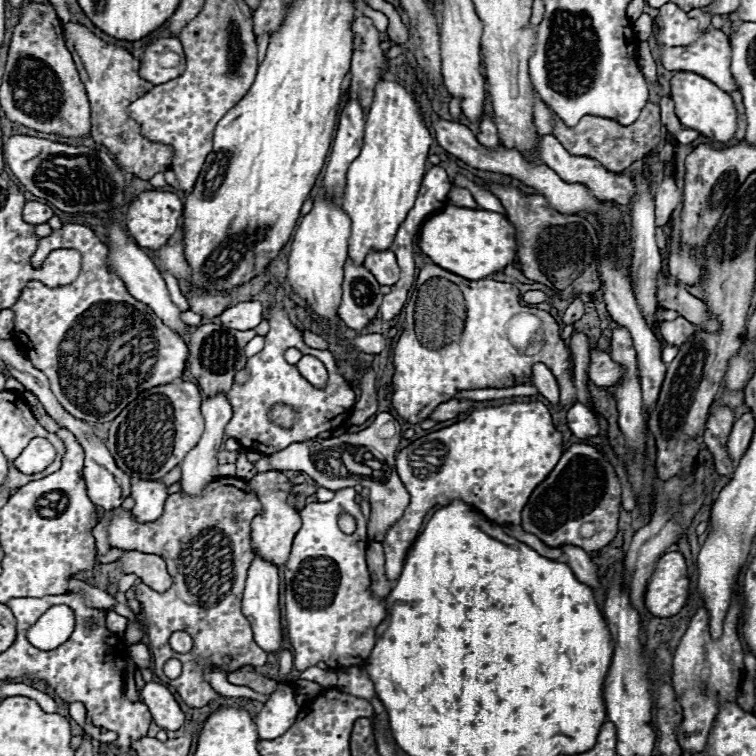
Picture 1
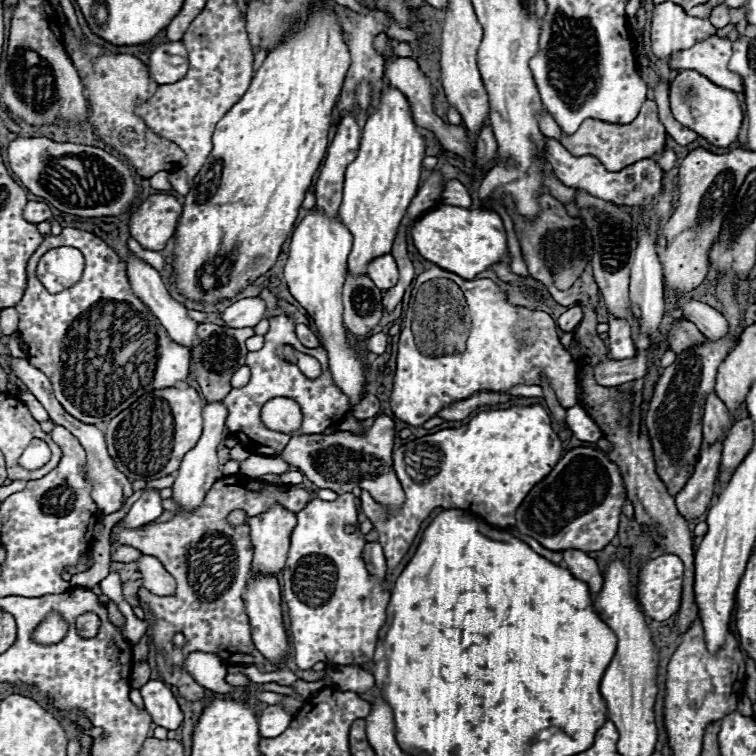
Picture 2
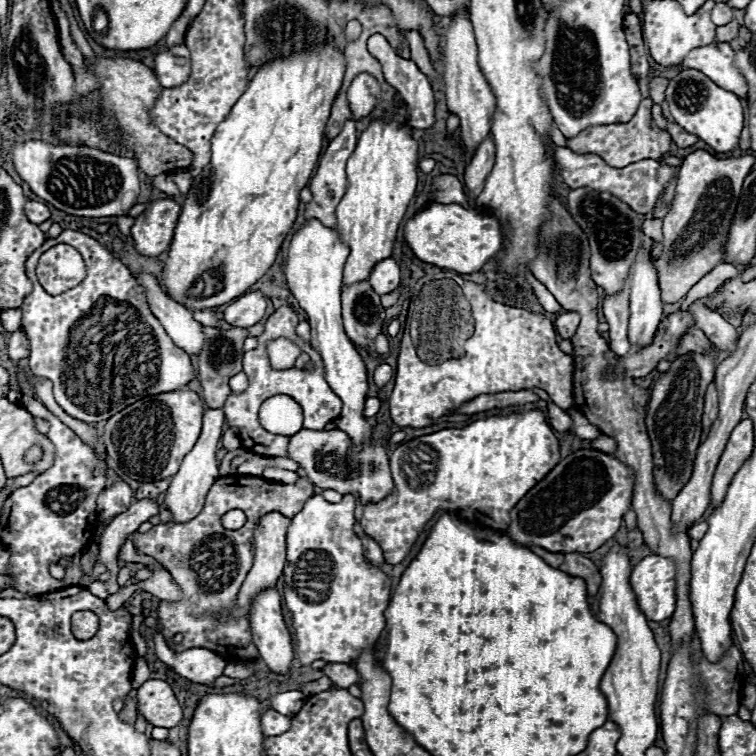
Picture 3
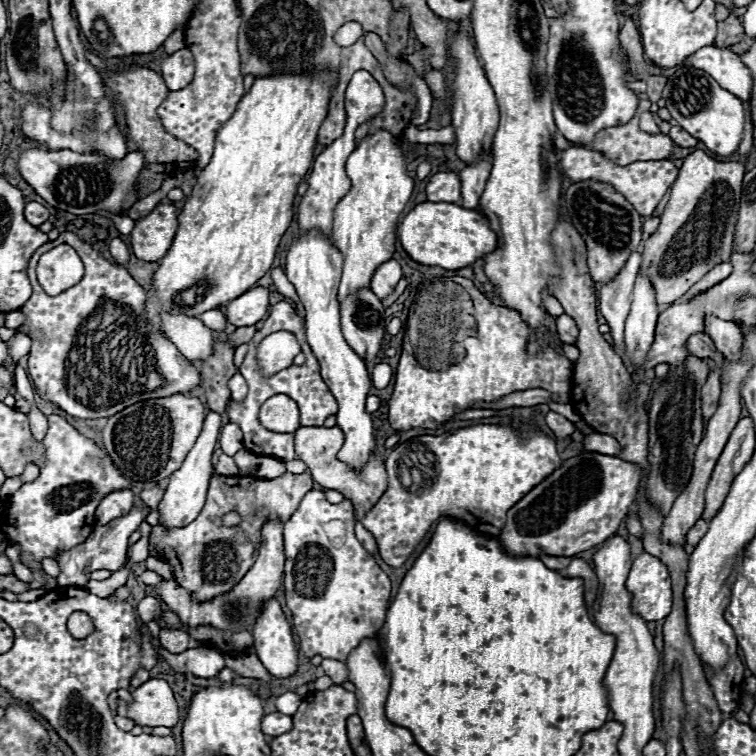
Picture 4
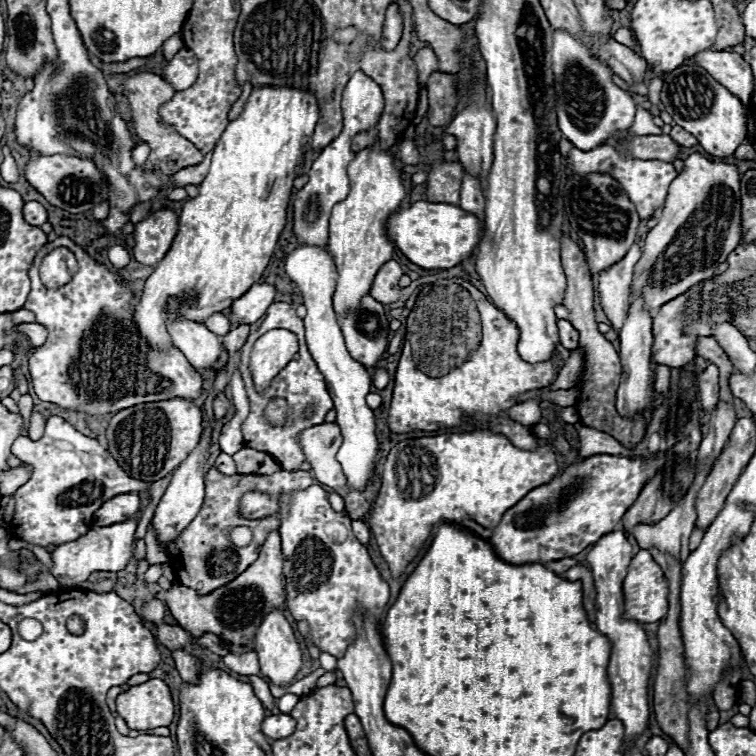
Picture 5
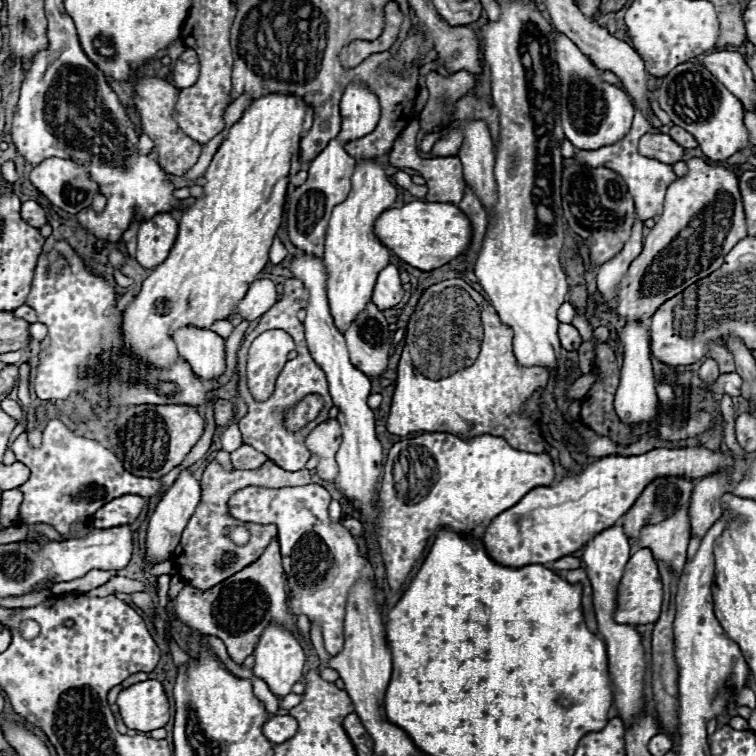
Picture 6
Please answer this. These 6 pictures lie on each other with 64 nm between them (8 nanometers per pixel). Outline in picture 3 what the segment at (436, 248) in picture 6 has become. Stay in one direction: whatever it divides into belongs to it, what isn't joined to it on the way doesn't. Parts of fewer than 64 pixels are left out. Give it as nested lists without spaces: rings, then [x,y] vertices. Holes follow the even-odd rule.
[[[430,204],[418,210],[416,216],[406,222],[404,238],[422,262],[460,274],[480,272],[482,266],[502,250],[500,222],[488,212],[480,214],[478,210],[466,210],[458,204]]]

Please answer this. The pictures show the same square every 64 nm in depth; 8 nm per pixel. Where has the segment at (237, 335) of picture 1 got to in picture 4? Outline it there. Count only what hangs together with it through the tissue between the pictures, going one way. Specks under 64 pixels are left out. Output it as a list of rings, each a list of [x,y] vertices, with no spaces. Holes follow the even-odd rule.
[[[212,330],[214,354],[200,364],[200,384],[206,390],[206,406],[218,414],[224,412],[230,400],[228,380],[238,372],[238,368],[234,366],[236,348],[228,342],[228,336],[228,332]]]

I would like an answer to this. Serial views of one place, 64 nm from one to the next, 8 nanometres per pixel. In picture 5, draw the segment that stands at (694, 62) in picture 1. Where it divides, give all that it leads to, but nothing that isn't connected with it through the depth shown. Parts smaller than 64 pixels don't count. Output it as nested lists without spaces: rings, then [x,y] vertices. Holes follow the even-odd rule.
[[[702,50],[694,56],[694,62],[708,70],[708,74],[716,78],[716,82],[720,82],[732,94],[736,94],[744,106],[750,104],[754,90],[752,70],[740,54],[726,50]]]

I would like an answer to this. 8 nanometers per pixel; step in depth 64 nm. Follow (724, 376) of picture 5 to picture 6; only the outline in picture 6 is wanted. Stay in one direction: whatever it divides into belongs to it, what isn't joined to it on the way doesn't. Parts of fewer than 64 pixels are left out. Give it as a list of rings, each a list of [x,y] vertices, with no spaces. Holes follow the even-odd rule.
[[[708,342],[708,354],[706,354],[706,356],[708,356],[708,358],[714,358],[714,360],[718,362],[722,374],[734,372],[734,360],[732,360],[732,354],[730,354],[724,346],[720,346],[720,344],[716,344],[716,342]]]

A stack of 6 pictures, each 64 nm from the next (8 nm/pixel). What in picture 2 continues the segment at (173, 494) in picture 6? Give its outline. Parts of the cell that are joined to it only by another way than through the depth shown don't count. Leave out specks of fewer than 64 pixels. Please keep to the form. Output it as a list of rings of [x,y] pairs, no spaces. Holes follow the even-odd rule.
[[[210,402],[210,404],[204,404],[202,408],[202,416],[204,416],[204,432],[198,440],[198,444],[184,456],[182,464],[180,464],[180,470],[178,470],[178,476],[176,476],[176,482],[172,486],[174,490],[174,500],[178,502],[180,508],[184,510],[194,510],[200,506],[200,502],[204,500],[206,492],[212,488],[212,484],[222,476],[220,468],[218,468],[218,456],[216,456],[216,450],[222,442],[222,436],[224,436],[224,422],[228,418],[228,408],[222,404],[222,402]]]

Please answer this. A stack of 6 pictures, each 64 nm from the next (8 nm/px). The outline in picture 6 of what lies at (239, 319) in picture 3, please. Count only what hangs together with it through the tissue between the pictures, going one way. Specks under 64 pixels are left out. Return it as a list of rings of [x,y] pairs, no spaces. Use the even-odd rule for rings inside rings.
[[[256,280],[250,284],[250,290],[246,296],[238,302],[236,314],[242,316],[242,320],[256,320],[264,312],[268,312],[276,304],[276,286],[272,280]]]

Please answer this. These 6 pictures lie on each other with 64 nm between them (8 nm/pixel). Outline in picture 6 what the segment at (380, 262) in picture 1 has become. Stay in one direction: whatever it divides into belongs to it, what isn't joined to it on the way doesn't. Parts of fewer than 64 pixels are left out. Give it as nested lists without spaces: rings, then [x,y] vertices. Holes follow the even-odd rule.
[[[388,264],[378,274],[374,294],[372,294],[372,302],[376,306],[380,306],[380,310],[388,310],[388,308],[396,306],[402,300],[402,294],[404,292],[402,292],[402,284],[400,284],[398,266]]]

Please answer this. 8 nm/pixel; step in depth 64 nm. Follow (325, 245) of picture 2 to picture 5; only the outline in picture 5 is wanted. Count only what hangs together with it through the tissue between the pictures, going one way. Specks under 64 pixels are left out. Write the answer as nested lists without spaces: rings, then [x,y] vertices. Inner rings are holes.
[[[302,244],[298,248],[294,248],[288,256],[286,256],[286,274],[288,278],[300,288],[302,298],[304,298],[304,306],[308,310],[308,314],[304,316],[304,326],[306,326],[306,344],[310,348],[312,358],[316,360],[320,372],[326,378],[326,386],[328,392],[334,400],[334,408],[338,412],[336,424],[342,430],[344,442],[336,454],[338,462],[342,464],[342,470],[350,482],[352,488],[364,488],[370,472],[376,470],[376,460],[378,460],[378,440],[374,434],[374,414],[372,410],[366,406],[366,394],[370,392],[372,386],[372,378],[368,374],[368,370],[356,362],[346,346],[344,346],[344,338],[338,326],[338,316],[334,312],[332,306],[332,296],[336,290],[336,262],[332,258],[332,254],[328,252],[326,246],[308,246]]]

